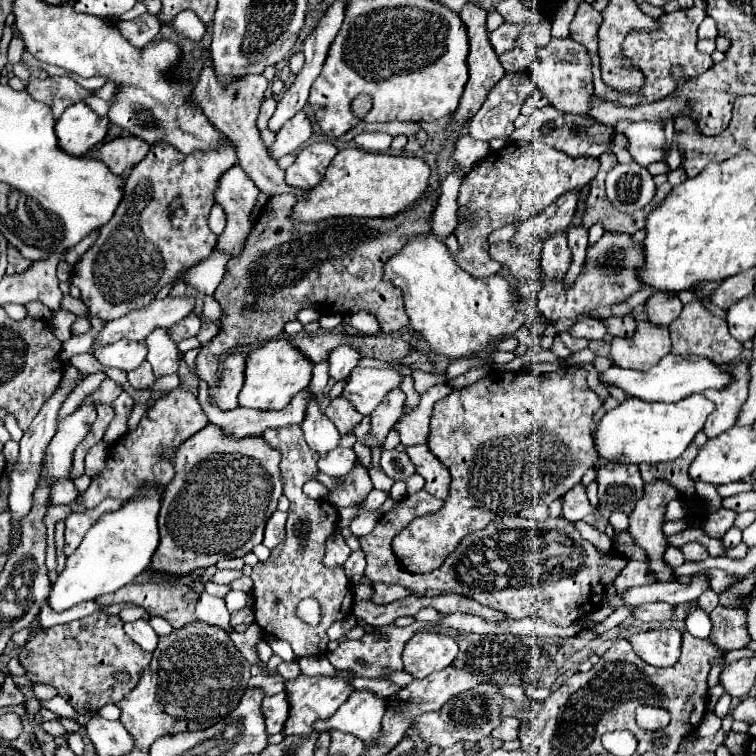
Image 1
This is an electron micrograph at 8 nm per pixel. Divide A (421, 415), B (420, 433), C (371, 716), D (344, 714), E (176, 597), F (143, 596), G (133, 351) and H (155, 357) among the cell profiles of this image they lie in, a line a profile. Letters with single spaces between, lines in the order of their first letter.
A B
C D
E F
G
H

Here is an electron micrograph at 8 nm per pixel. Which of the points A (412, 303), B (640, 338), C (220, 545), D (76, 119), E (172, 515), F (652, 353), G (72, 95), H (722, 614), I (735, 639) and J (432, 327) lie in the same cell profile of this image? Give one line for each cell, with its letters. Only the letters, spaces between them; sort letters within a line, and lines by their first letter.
A J
B F
C E
D
G
H I

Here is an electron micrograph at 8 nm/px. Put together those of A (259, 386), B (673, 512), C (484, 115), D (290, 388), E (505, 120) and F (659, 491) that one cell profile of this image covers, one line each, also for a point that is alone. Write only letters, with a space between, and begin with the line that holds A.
A D
B
C E
F

